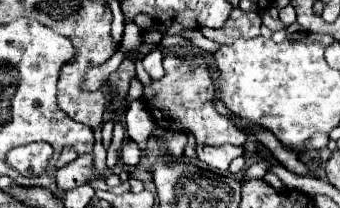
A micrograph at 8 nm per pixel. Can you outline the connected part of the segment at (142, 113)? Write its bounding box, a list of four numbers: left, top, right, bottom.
[124,100,154,148]

